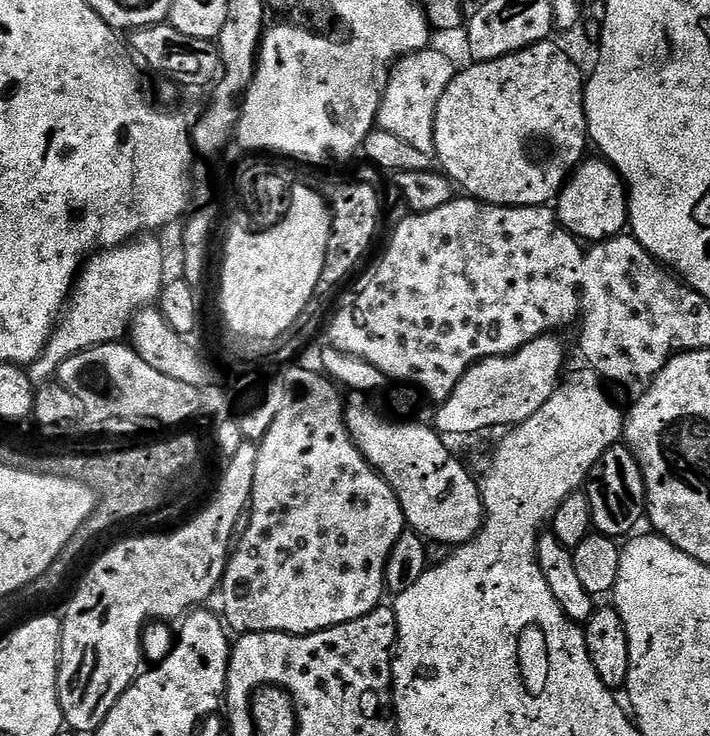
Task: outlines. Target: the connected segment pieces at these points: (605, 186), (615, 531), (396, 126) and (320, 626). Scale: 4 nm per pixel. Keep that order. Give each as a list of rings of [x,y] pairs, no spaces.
[[[603,158],[585,159],[558,193],[558,215],[567,232],[587,242],[603,242],[629,227],[628,190],[619,172]]]
[[[618,442],[606,450],[606,454],[592,468],[586,495],[591,504],[593,529],[599,535],[615,540],[631,535],[635,524],[647,513],[647,496],[640,463],[627,445]]]
[[[427,48],[404,56],[393,65],[388,77],[387,88],[381,96],[381,106],[377,116],[377,125],[405,139],[410,146],[423,152],[435,151],[433,146],[433,122],[436,118],[438,102],[442,94],[456,76],[457,64],[446,54]]]
[[[324,375],[321,380],[304,380],[304,396],[300,396],[300,400],[289,399],[285,408],[278,414],[280,420],[274,418],[276,428],[270,426],[265,436],[258,442],[258,466],[254,466],[254,490],[250,515],[247,517],[248,529],[245,530],[244,537],[242,532],[234,551],[229,555],[228,569],[224,571],[222,581],[222,593],[224,592],[222,616],[233,633],[234,631],[236,634],[285,632],[291,636],[308,636],[312,632],[321,632],[339,624],[354,622],[370,614],[375,608],[381,607],[383,600],[380,599],[386,596],[384,567],[390,558],[390,550],[394,550],[394,542],[398,542],[401,529],[405,527],[404,511],[396,500],[396,491],[385,485],[384,479],[372,469],[370,462],[366,462],[366,458],[352,441],[352,435],[348,433],[344,396],[339,387],[332,392],[336,386],[332,380],[324,384],[327,378],[328,376]]]

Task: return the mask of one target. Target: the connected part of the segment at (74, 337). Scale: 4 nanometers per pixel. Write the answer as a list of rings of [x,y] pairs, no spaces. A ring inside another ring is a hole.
[[[145,234],[118,248],[97,251],[83,265],[72,289],[70,303],[62,319],[52,329],[52,337],[44,353],[26,371],[33,385],[44,386],[56,371],[74,354],[99,344],[115,344],[129,331],[133,316],[142,308],[155,305],[164,288],[162,246],[155,235]]]

